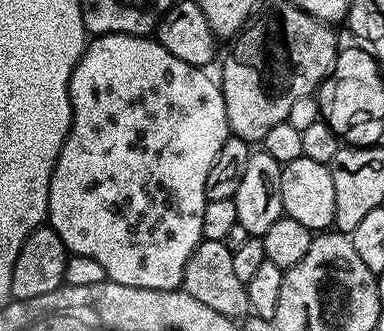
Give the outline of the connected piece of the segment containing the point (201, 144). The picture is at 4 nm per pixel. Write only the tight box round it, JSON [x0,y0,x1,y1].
[48,35,231,291]

